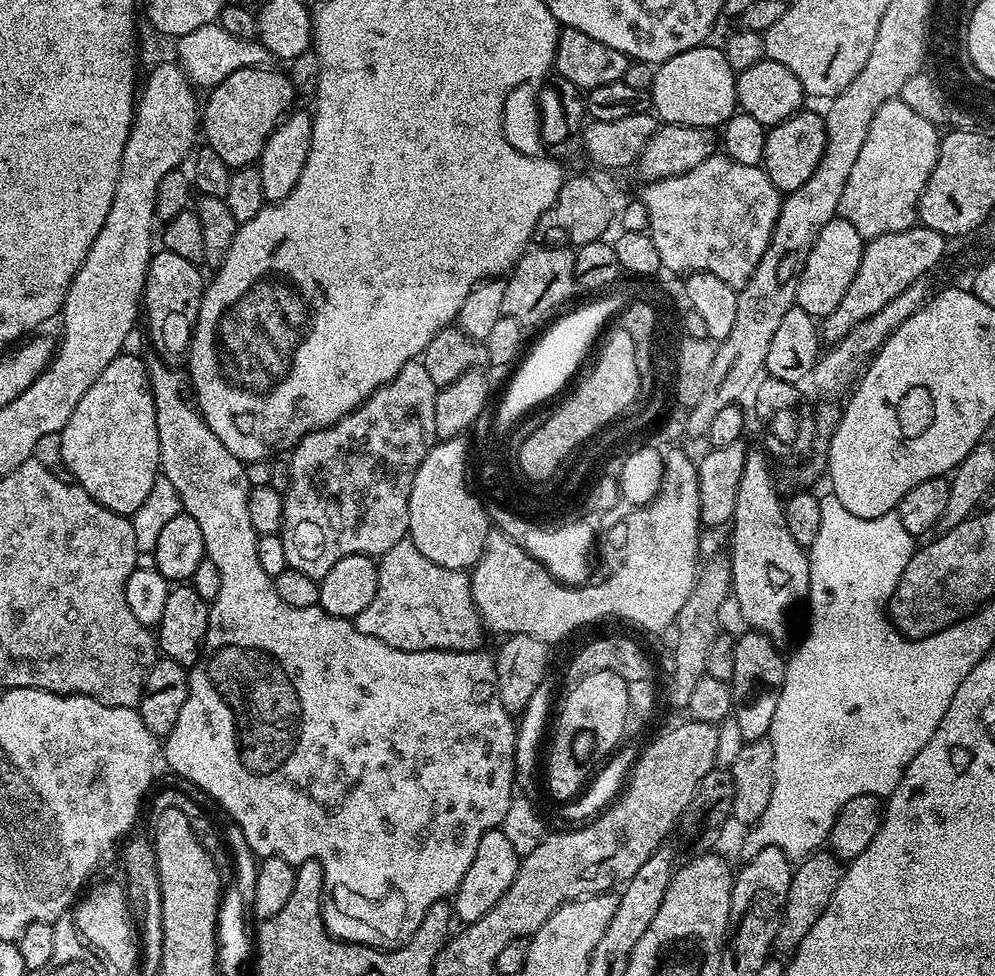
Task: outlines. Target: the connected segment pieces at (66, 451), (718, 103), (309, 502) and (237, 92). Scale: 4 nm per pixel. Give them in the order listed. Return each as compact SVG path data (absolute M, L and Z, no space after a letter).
M128 355L116 356L114 362L110 362L110 366L106 366L106 370L102 370L102 374L98 374L98 382L94 382L94 386L90 386L90 390L86 390L86 394L82 394L82 402L78 402L78 406L74 406L74 414L70 414L70 422L66 422L63 432L60 433L60 441L62 442L62 458L64 459L63 467L68 468L69 472L67 475L75 483L80 484L82 490L86 490L86 494L90 494L99 504L114 510L119 516L131 518L146 501L146 498L150 496L151 490L154 489L156 477L161 475L161 471L160 451L158 450L158 422L154 414L154 394L148 377L148 366L143 359L139 360L136 356Z
M719 47L691 48L656 68L650 104L655 115L666 124L685 124L705 130L723 126L737 111L736 77Z
M414 359L402 366L390 382L368 395L350 414L330 426L306 433L291 449L290 490L283 493L284 527L278 533L282 546L286 546L286 562L290 568L319 578L326 575L338 558L350 554L379 558L390 550L390 546L398 546L398 542L405 540L414 474L418 474L422 458L426 458L438 440L434 430L437 391L426 366Z
M253 67L242 68L235 70L207 93L208 101L205 99L202 104L202 136L203 139L204 136L208 139L205 140L207 147L212 148L214 154L222 158L222 162L226 162L228 169L235 170L255 165L260 159L266 138L293 107L292 99L296 96L296 88L281 72Z

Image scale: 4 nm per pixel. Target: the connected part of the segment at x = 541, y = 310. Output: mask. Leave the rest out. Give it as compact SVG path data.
M568 246L529 247L504 280L506 286L506 294L502 298L504 315L514 318L525 326L540 323L543 325L559 304L564 304L571 298L572 288L577 287L574 274L575 261L575 251Z

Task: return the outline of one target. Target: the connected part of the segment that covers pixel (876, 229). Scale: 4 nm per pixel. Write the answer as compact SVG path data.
M898 98L886 102L878 114L874 114L866 142L862 142L862 151L850 170L850 178L846 178L839 215L850 222L865 241L917 227L916 207L938 162L941 139L937 125L926 122L926 118L910 110L906 102Z

